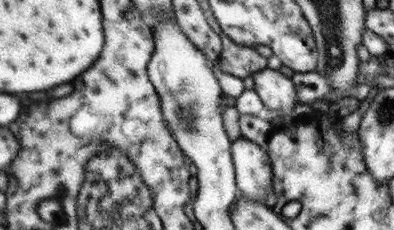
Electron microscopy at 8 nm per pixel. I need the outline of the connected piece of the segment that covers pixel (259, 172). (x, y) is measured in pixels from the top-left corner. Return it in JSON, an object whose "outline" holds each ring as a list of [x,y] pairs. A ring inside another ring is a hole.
{"outline":[[[243,136],[232,142],[237,189],[242,197],[265,202],[272,193],[272,164],[265,147]]]}

